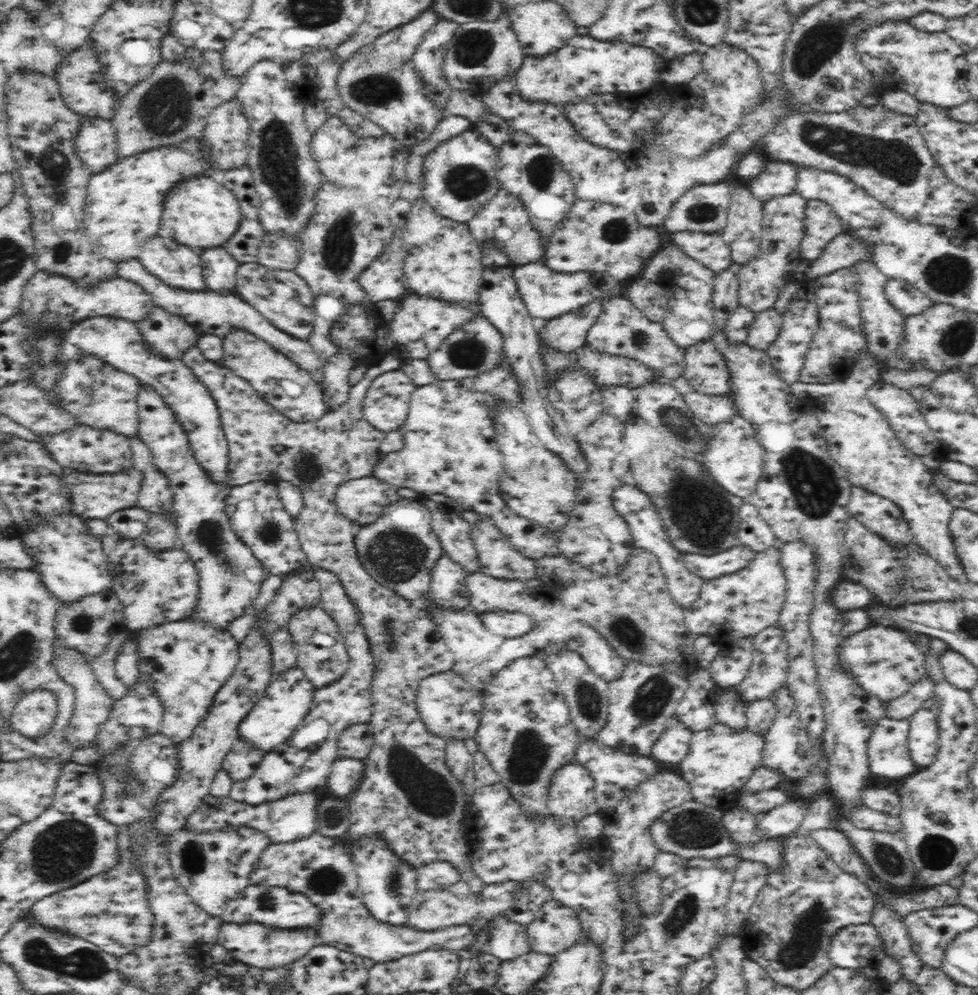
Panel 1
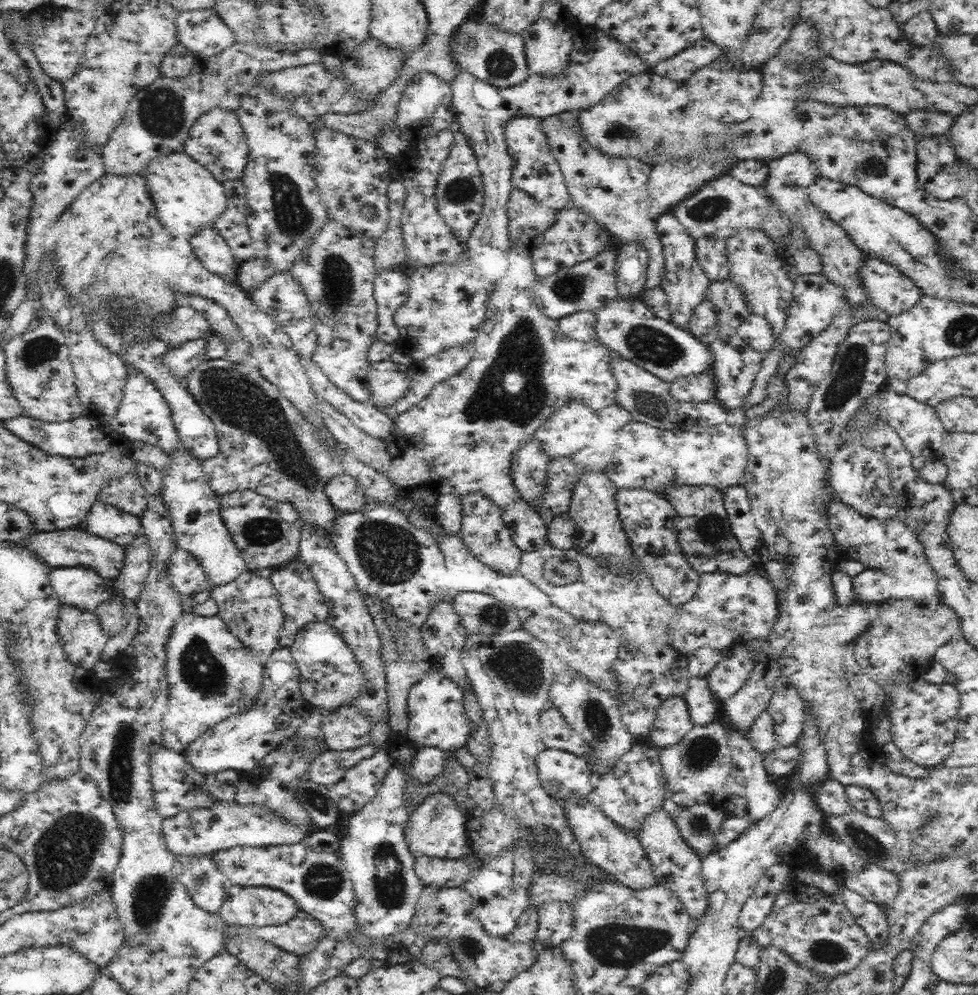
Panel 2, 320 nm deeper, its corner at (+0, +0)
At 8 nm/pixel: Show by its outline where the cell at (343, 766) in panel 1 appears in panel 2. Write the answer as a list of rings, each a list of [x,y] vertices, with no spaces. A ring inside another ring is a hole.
[[[370,742],[364,747],[352,751],[327,750],[326,754],[311,766],[309,774],[315,783],[331,787],[340,782],[353,766],[358,762],[374,756],[380,750],[380,746]]]

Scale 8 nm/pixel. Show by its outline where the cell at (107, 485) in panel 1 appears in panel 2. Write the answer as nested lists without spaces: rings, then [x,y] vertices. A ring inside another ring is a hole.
[[[120,476],[118,482],[110,482],[110,486],[106,486],[104,492],[100,490],[98,494],[98,502],[106,502],[116,506],[120,511],[126,511],[140,515],[144,506],[146,506],[146,496],[148,492],[144,492],[144,488],[136,482],[136,476]]]

